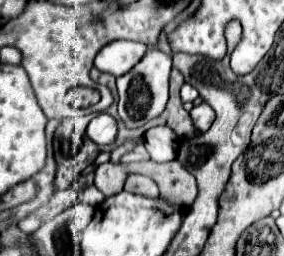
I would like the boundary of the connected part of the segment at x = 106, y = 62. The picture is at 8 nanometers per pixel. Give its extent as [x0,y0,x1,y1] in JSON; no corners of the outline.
[95,39,147,77]

